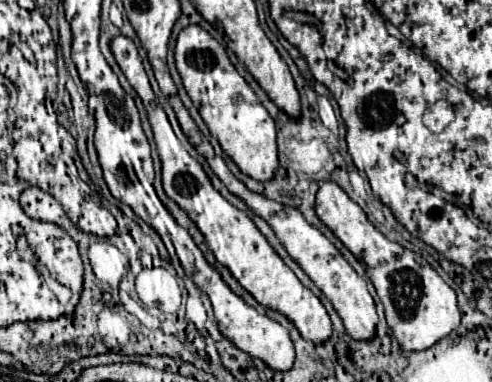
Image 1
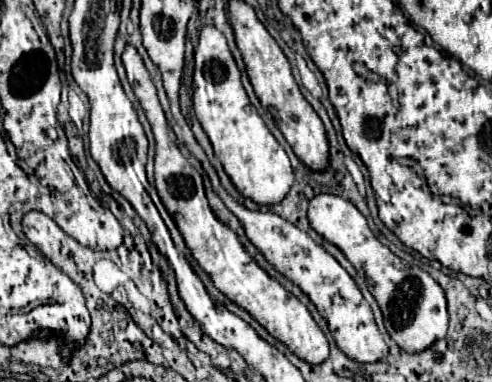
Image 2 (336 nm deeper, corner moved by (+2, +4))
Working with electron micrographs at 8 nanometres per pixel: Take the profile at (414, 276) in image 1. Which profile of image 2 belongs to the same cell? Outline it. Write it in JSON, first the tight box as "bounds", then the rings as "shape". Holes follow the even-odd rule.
{"bounds":[308,193,448,353],"shape":[[[320,193],[320,195],[316,195],[310,201],[308,219],[310,219],[312,229],[318,235],[322,235],[328,243],[336,245],[346,255],[346,259],[352,265],[362,265],[362,269],[366,273],[366,279],[372,279],[372,295],[374,295],[374,299],[378,301],[378,305],[380,305],[380,309],[384,313],[386,331],[398,343],[400,349],[404,349],[406,353],[420,353],[420,351],[432,347],[438,339],[444,339],[444,335],[448,331],[448,311],[446,311],[446,297],[444,297],[442,287],[426,271],[422,271],[416,265],[406,265],[388,247],[384,247],[376,239],[376,235],[370,231],[366,217],[356,209],[356,205],[352,205],[350,201],[342,199],[340,195],[324,195],[324,193]]]}

